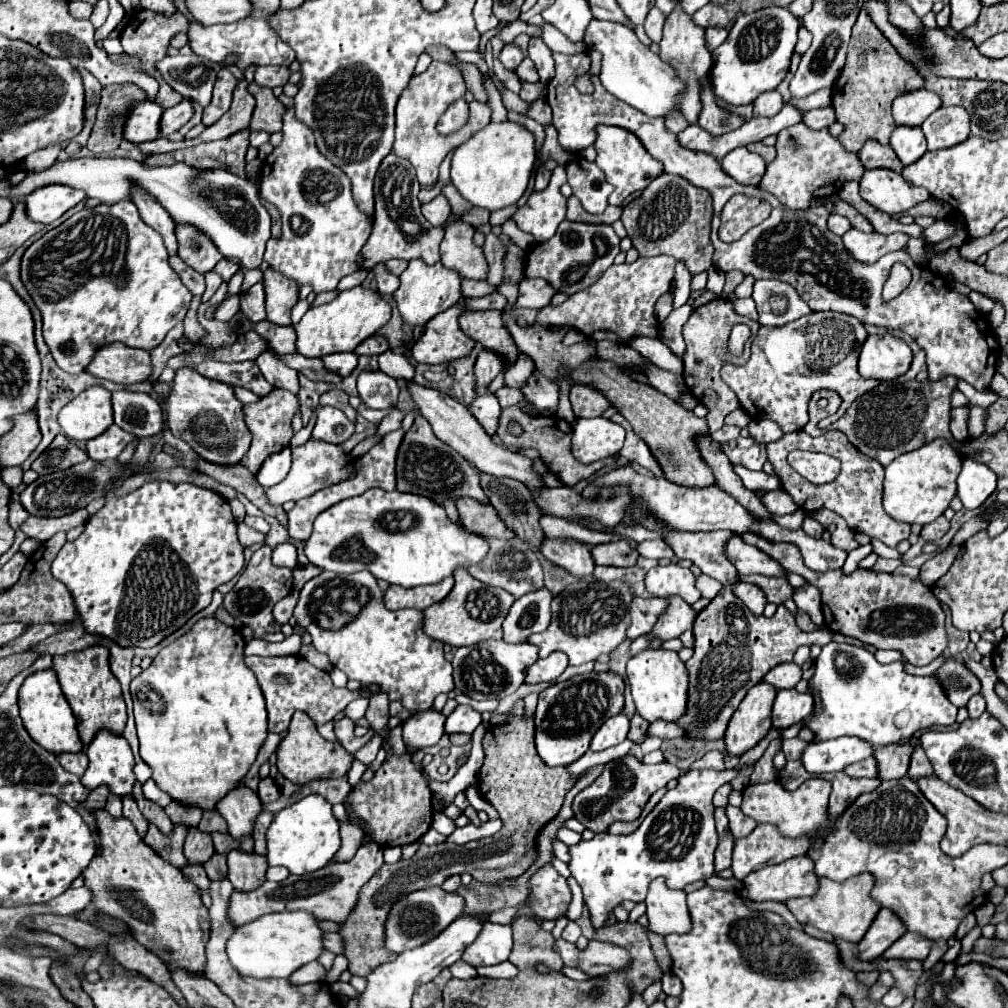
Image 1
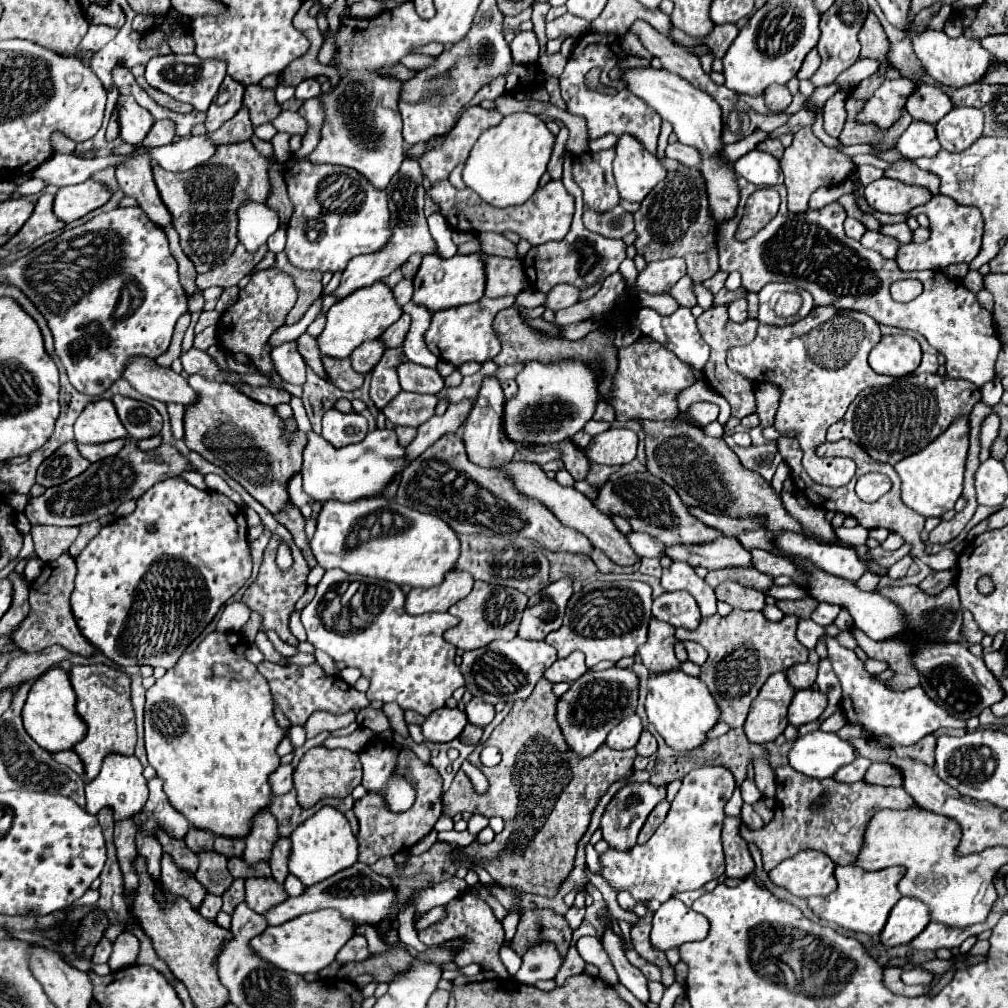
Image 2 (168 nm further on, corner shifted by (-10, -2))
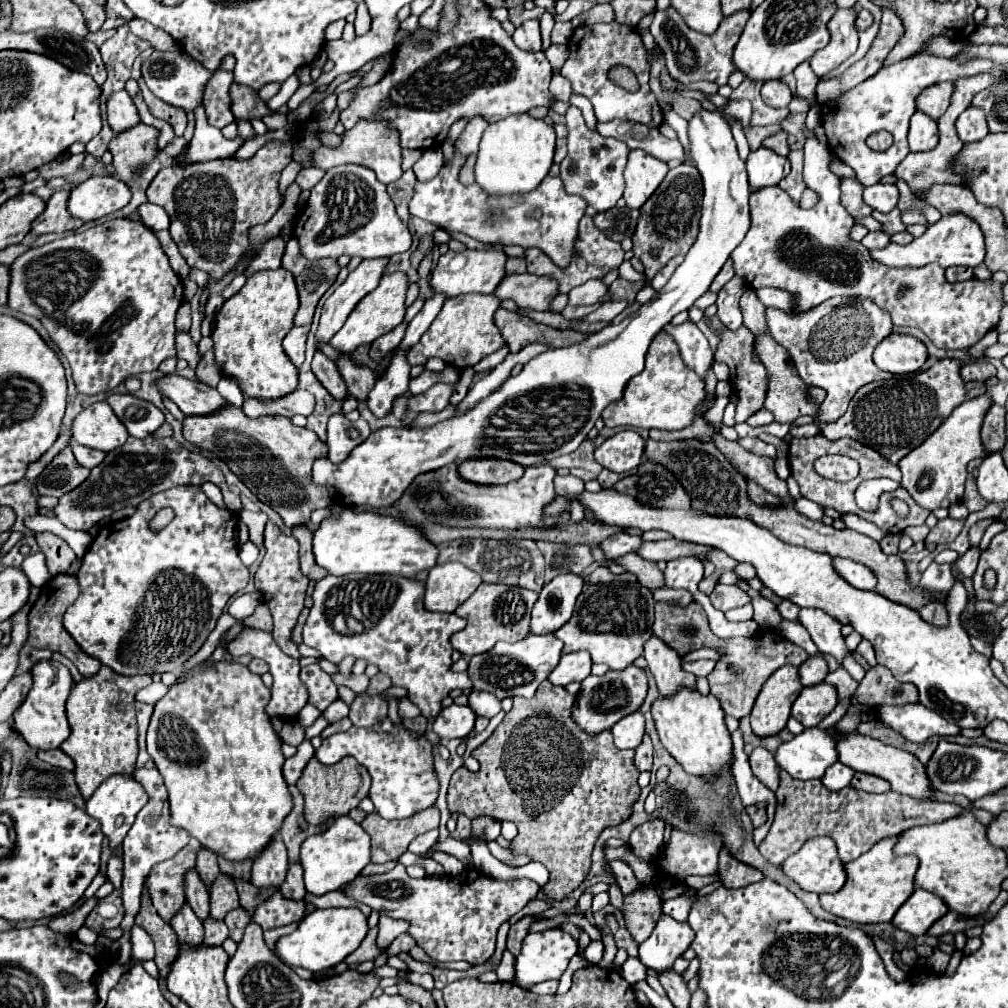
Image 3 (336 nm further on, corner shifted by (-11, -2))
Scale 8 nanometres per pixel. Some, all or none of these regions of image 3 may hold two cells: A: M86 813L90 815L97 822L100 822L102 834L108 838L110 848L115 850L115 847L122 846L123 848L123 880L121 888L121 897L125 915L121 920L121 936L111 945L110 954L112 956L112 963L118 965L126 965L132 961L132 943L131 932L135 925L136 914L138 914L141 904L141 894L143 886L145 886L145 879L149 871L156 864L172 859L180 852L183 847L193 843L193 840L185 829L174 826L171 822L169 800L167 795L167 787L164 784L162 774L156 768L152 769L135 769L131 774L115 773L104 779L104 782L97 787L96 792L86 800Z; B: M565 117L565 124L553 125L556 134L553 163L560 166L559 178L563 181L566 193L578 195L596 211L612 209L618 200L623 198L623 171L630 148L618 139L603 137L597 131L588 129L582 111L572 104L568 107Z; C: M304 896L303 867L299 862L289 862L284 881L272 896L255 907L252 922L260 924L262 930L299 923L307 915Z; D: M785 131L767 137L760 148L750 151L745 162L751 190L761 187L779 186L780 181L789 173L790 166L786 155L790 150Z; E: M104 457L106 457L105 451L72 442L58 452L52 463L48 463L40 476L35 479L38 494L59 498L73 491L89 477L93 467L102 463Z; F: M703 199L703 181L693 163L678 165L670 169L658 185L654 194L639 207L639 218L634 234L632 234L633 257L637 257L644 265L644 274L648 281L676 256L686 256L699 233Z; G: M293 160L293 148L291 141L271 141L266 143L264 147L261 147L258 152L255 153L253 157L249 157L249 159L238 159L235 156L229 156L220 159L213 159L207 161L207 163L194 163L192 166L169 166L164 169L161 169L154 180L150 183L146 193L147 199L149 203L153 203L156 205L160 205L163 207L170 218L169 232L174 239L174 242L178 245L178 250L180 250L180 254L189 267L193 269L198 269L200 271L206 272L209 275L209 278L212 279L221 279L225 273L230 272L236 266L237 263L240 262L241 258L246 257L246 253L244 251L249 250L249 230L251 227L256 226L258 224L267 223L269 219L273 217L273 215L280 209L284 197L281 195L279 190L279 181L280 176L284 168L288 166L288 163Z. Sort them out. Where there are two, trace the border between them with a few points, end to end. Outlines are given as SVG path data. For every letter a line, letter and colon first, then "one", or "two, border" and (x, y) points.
A: two, border (135, 772), (135, 779), (143, 787), (148, 798), (135, 815), (121, 845)
B: two, border (565, 123), (566, 153), (559, 164)
C: two, border (276, 890), (288, 898), (302, 900)
D: two, border (761, 146), (773, 150), (785, 156)
E: two, border (70, 445), (73, 457), (89, 470)
F: one
G: one

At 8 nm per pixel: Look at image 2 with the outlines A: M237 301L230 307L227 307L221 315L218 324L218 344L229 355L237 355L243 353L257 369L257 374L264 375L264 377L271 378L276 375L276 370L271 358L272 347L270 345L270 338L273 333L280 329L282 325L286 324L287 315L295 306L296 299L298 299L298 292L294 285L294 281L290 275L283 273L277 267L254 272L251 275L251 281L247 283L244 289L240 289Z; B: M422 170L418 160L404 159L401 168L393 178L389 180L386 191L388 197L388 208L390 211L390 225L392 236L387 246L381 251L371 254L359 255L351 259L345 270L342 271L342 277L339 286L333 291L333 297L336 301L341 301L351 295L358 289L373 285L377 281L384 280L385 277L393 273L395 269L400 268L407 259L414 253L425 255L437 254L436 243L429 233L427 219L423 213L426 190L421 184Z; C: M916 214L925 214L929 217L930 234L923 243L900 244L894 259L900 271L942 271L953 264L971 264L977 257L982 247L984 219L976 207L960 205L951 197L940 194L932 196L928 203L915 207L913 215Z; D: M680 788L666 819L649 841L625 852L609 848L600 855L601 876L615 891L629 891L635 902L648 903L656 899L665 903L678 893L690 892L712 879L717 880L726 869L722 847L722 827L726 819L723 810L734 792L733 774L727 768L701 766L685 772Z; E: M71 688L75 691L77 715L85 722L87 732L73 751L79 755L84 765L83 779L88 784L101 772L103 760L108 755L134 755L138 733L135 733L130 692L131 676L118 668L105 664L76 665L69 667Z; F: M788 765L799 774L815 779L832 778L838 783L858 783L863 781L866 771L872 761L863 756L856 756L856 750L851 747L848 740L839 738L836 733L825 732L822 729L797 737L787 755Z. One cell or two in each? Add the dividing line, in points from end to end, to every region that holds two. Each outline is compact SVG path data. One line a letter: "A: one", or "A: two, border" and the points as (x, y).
A: one
B: one
C: one
D: one
E: one
F: two, border (855, 755), (846, 765), (841, 766), (832, 775), (832, 778)

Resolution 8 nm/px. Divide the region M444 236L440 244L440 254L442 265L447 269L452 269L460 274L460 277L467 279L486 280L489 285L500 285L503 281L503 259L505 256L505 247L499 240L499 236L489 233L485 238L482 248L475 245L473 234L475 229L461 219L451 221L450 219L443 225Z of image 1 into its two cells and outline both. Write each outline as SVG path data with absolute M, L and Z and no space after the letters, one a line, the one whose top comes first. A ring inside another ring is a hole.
M448 219L443 230L440 244L442 265L459 273L461 278L486 280L489 267L482 248L473 241L474 226L461 219Z
M489 233L485 238L482 251L489 267L487 283L493 286L500 285L503 281L505 247L499 240L499 236Z

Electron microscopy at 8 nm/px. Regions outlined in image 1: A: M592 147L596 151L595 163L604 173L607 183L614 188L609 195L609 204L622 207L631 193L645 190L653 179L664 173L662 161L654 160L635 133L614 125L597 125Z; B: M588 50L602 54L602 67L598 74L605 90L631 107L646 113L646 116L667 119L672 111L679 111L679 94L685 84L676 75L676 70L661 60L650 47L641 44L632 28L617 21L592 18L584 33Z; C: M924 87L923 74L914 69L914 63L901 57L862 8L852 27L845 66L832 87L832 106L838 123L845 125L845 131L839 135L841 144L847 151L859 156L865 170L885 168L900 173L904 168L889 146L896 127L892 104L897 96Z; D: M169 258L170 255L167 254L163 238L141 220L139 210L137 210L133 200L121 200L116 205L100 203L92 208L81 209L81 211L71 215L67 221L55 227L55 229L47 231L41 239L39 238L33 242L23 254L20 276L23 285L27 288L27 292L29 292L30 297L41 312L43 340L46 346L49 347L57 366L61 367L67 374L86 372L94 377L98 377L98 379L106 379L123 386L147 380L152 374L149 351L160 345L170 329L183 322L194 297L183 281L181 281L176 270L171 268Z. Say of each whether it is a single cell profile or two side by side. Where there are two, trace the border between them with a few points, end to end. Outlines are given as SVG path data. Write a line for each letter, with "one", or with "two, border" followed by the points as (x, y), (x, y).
A: one
B: one
C: two, border (888, 144), (876, 139), (869, 139), (857, 153)
D: two, border (148, 351), (130, 347), (120, 341), (102, 344), (92, 354), (86, 371)

